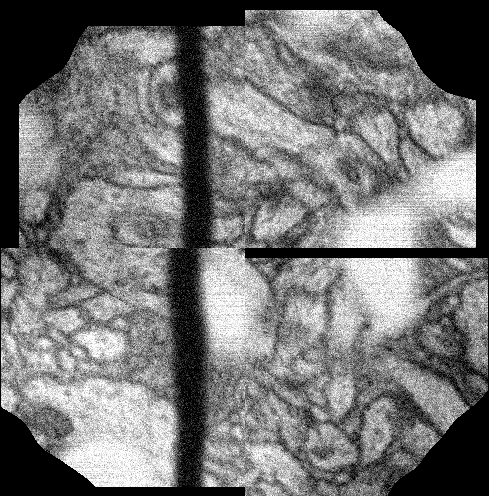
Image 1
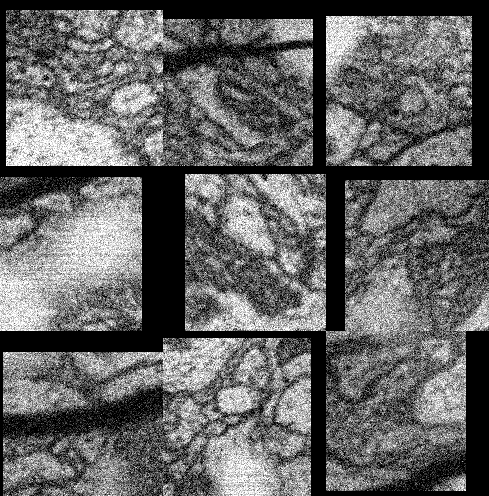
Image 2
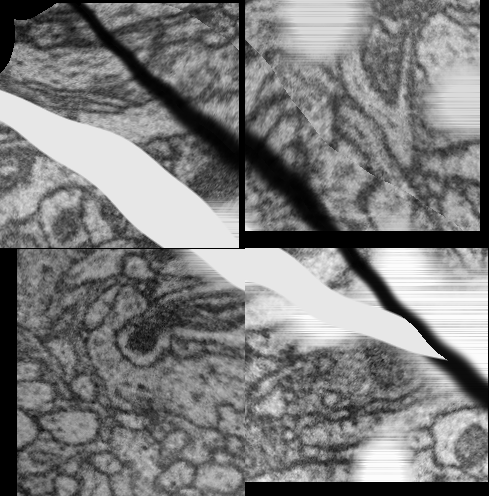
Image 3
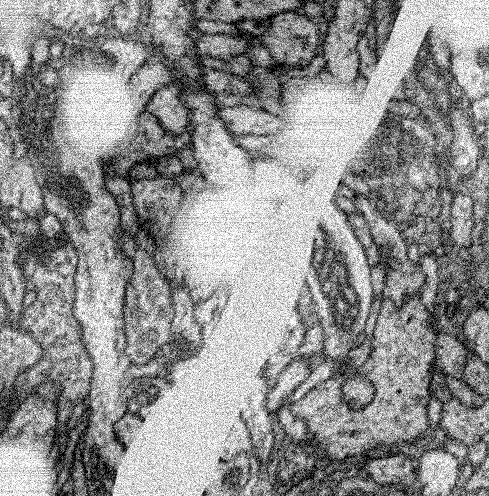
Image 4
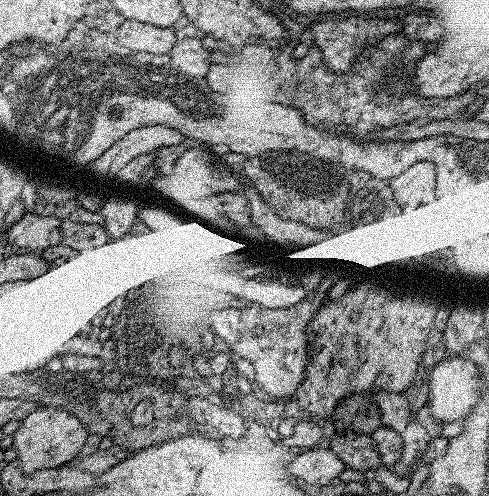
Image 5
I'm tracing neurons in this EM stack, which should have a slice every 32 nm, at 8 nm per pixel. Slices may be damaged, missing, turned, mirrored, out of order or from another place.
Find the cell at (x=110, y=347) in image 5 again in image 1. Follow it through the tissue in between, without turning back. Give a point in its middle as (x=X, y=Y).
(x=247, y=481)

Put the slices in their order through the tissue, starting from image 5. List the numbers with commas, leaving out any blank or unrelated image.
5, 2, 4, 1, 3

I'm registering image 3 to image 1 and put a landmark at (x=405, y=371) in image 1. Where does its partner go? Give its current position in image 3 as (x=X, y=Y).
(x=442, y=161)

